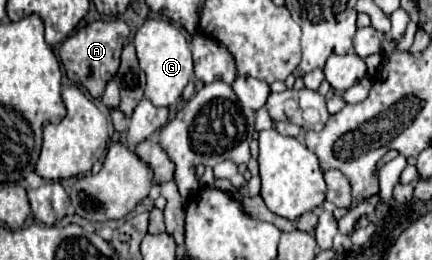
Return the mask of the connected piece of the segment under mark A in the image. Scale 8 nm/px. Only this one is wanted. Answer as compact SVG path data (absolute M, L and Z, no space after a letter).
M96 20L84 28L80 28L76 34L72 34L70 38L66 38L66 42L60 46L60 60L62 66L66 70L66 74L70 76L70 80L78 86L82 86L86 92L90 92L90 96L100 98L104 94L104 86L106 82L100 80L110 80L118 66L120 66L120 52L122 46L128 38L130 30L128 24L122 20Z

